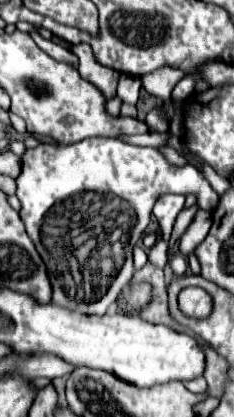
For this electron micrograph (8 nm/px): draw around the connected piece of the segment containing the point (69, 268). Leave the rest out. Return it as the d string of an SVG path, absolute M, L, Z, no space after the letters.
M86 138L70 146L40 144L38 148L26 150L22 172L16 178L16 196L22 204L20 218L26 232L46 264L52 284L52 304L82 314L104 316L134 274L132 248L144 236L152 206L164 194L196 194L198 206L206 212L212 212L218 204L218 194L210 188L202 172L192 164L176 166L168 162L156 148L132 146L118 138Z

